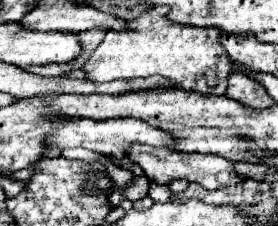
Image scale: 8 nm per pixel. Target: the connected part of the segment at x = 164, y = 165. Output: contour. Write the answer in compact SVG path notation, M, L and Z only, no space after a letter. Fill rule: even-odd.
M134 144L126 152L126 156L130 158L132 164L138 164L144 170L144 174L156 184L170 184L172 180L188 180L188 182L196 182L196 184L204 186L206 190L218 190L222 186L230 186L230 184L244 180L234 172L234 166L230 160L226 162L226 160L212 156L212 154L184 154L184 152L176 152L168 146L154 148L154 146Z

